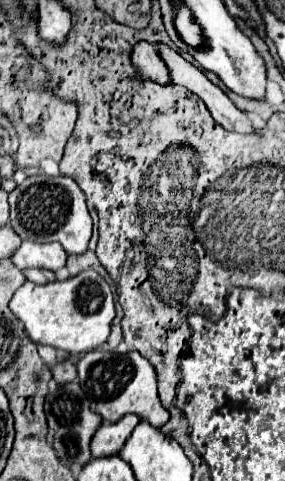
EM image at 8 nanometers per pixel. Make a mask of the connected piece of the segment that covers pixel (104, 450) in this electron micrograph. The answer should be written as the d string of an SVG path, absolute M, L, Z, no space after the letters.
M127 414L127 416L123 416L121 420L117 420L113 424L103 424L95 432L95 436L91 440L91 454L93 454L93 458L105 458L105 456L117 454L123 448L127 436L135 430L135 426L139 422L141 422L139 416Z

